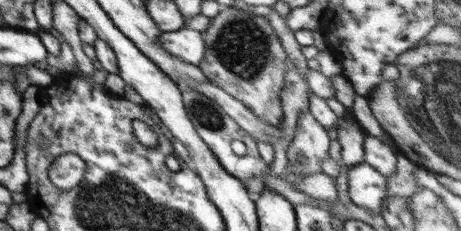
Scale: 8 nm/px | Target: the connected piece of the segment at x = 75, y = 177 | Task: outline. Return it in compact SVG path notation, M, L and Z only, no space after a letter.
M61 154L49 164L49 179L61 191L81 188L85 177L85 160L77 154Z

